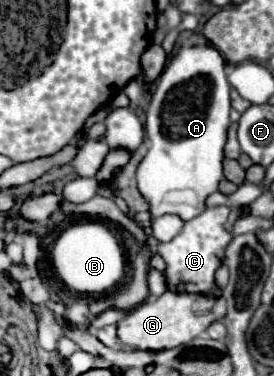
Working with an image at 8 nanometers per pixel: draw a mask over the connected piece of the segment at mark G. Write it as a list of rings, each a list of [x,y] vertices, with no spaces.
[[[165,291],[155,301],[145,301],[139,307],[127,311],[127,315],[117,323],[117,337],[125,351],[163,351],[173,349],[201,335],[209,323],[221,319],[225,315],[225,299],[223,297],[205,297],[205,295],[189,295],[189,293],[173,293]]]

